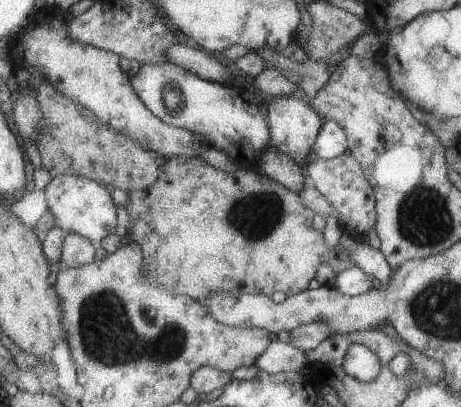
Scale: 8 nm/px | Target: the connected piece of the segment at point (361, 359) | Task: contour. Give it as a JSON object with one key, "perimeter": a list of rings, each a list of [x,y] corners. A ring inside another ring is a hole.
{"perimeter":[[[353,343],[347,349],[345,361],[341,365],[348,376],[361,383],[371,383],[379,377],[382,370],[382,361],[379,356],[360,343]]]}

